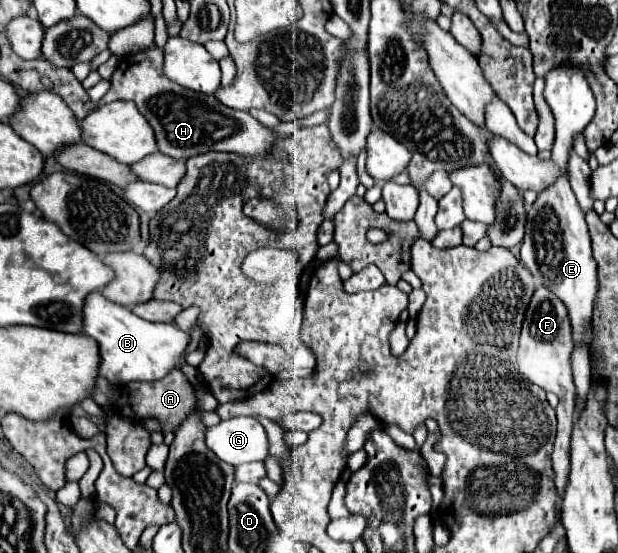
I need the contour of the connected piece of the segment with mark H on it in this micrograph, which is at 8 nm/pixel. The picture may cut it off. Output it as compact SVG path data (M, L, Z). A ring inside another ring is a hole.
M155 45L135 57L127 55L119 59L117 69L111 77L111 89L99 103L103 105L109 101L133 101L139 113L153 127L159 151L173 159L185 161L189 157L209 151L263 155L277 139L271 129L263 127L247 111L233 111L229 107L221 107L215 95L201 95L169 81L163 73L163 51L159 51Z

